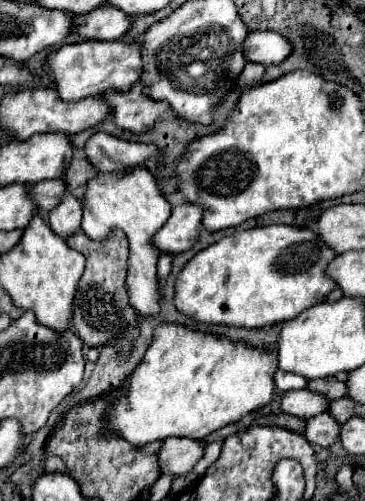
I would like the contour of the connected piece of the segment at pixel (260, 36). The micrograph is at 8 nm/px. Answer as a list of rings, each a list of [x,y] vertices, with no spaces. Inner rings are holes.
[[[249,31],[243,49],[247,61],[271,67],[283,63],[291,55],[293,45],[275,31]]]

